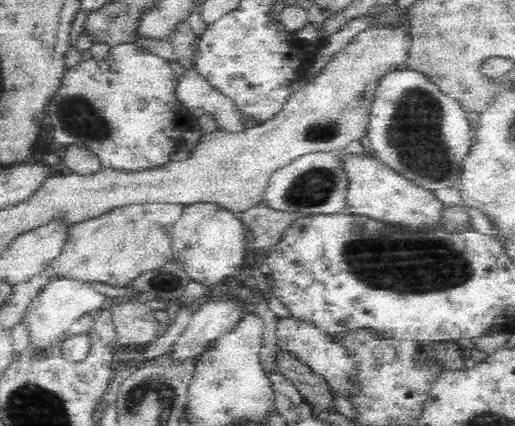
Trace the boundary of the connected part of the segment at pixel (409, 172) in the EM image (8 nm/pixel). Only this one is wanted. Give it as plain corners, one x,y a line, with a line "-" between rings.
407,69
391,72
379,83
364,143
373,149
374,156
387,168
415,183
415,186
434,191
458,183
463,161
474,143
474,125
465,117
465,111
457,100
441,92
421,72

